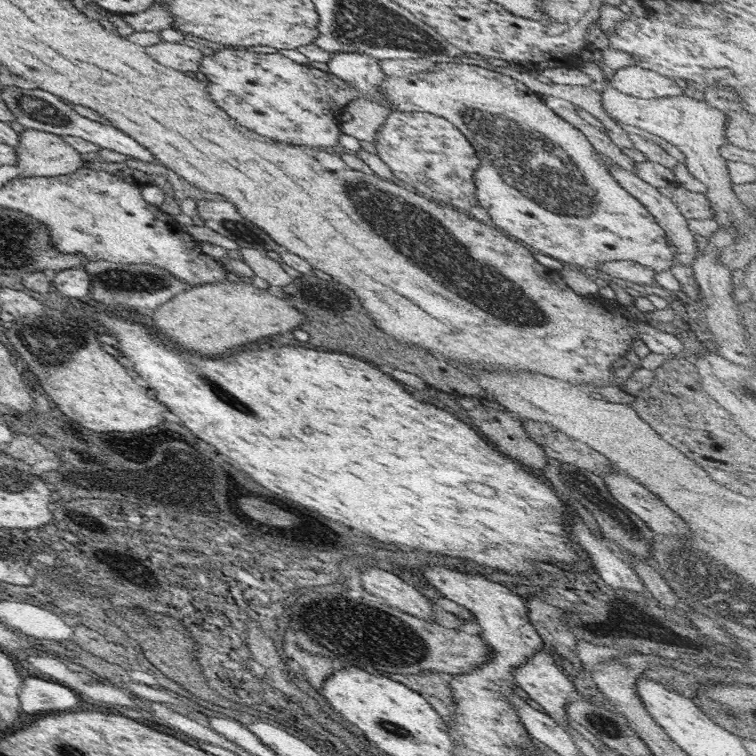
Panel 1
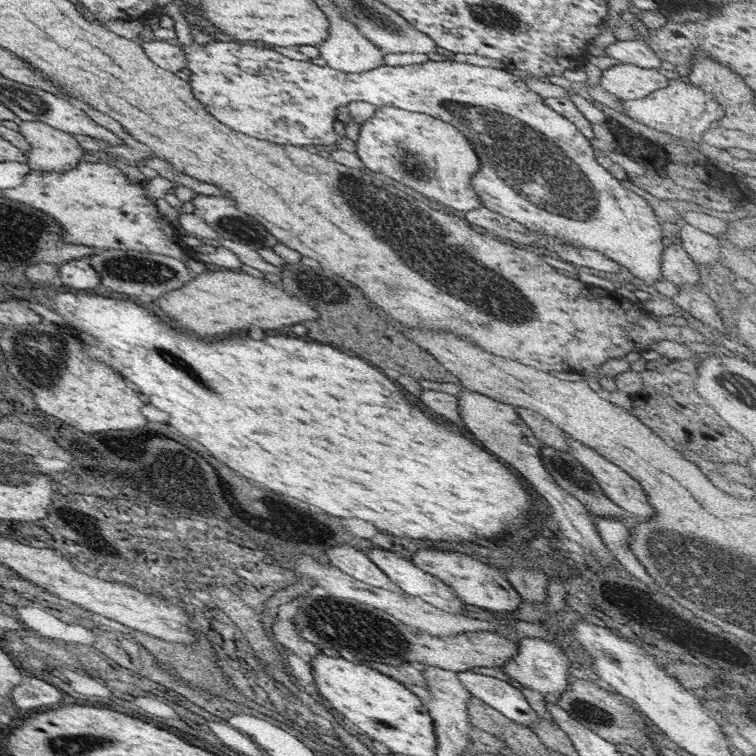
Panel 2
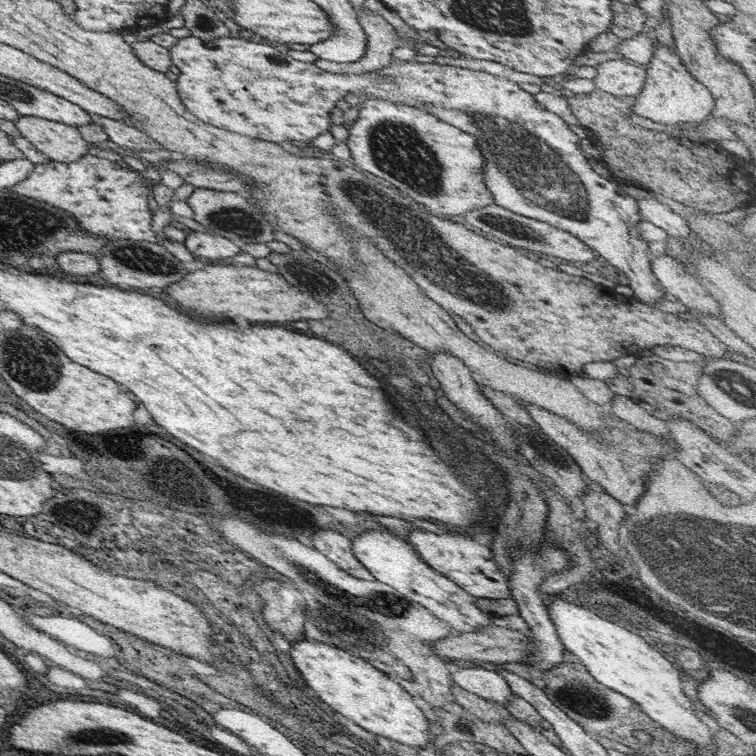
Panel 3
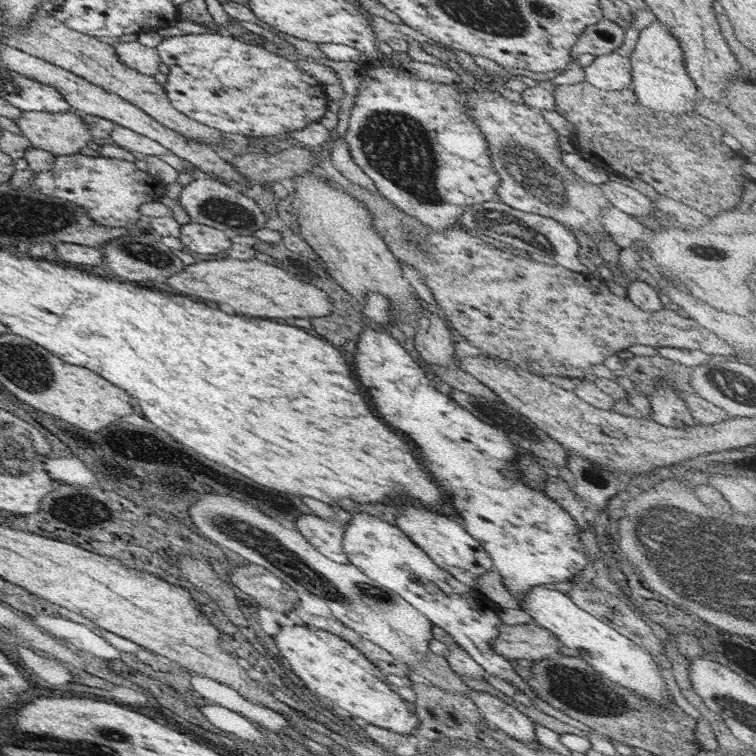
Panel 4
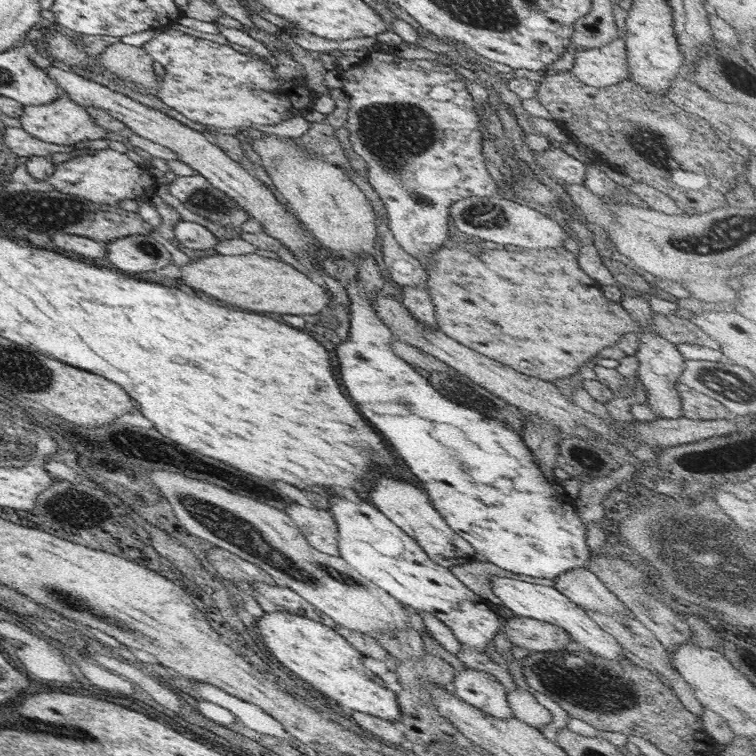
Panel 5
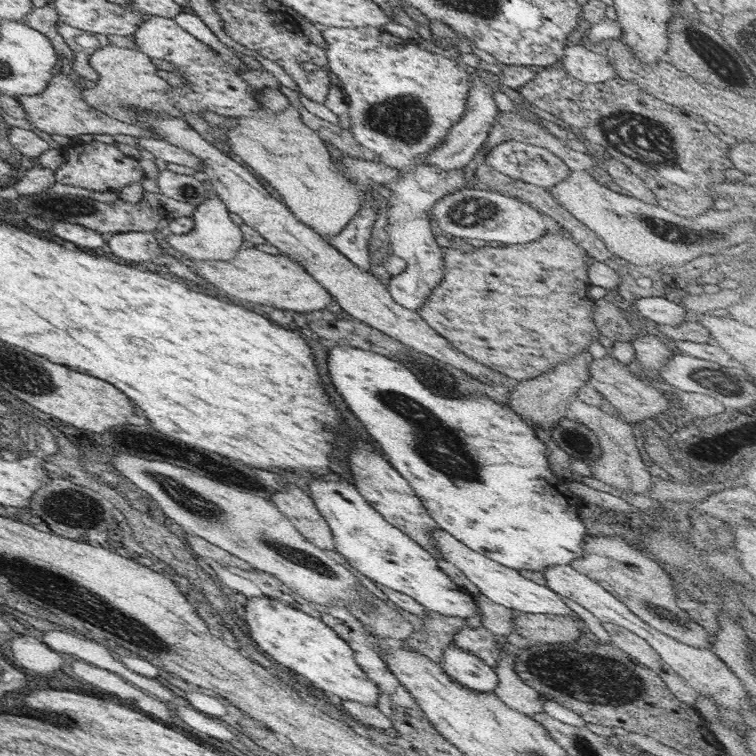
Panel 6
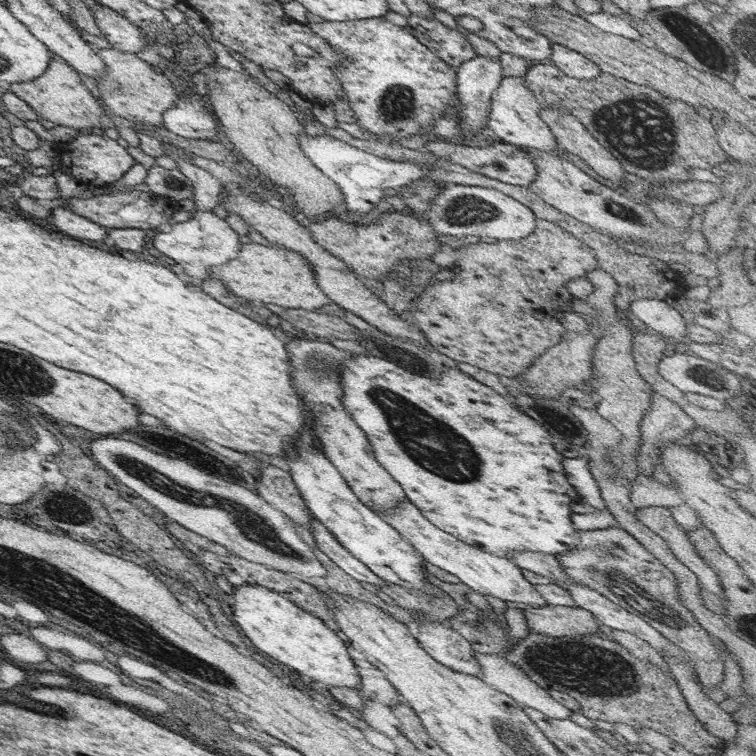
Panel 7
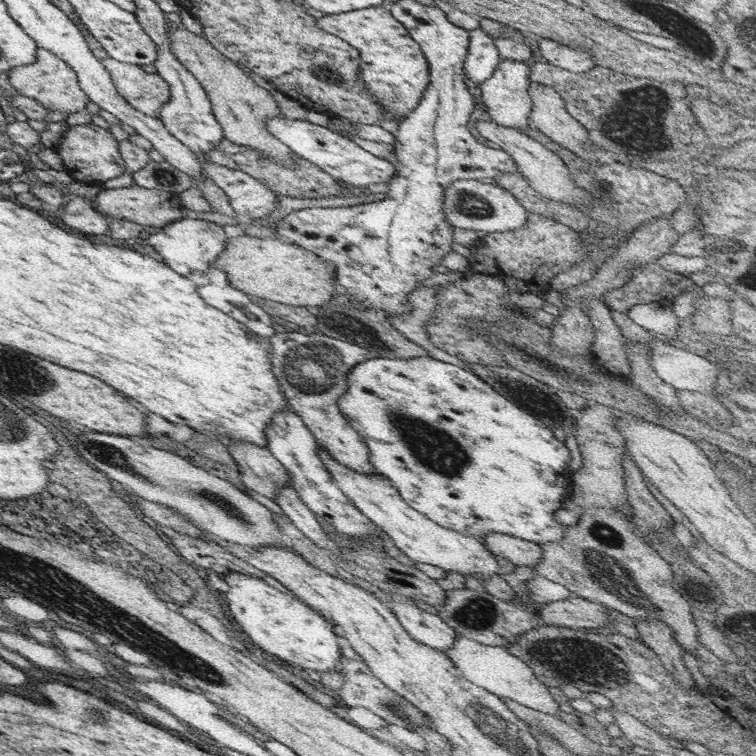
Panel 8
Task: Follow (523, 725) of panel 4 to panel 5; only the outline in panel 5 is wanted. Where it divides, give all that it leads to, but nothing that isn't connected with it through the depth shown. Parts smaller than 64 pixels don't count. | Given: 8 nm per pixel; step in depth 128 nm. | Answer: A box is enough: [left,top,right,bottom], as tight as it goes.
[452,668,516,720]

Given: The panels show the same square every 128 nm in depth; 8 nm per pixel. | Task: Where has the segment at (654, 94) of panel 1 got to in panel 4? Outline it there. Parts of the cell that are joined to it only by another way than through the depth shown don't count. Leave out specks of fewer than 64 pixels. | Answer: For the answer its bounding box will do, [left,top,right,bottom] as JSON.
[583,50,633,92]

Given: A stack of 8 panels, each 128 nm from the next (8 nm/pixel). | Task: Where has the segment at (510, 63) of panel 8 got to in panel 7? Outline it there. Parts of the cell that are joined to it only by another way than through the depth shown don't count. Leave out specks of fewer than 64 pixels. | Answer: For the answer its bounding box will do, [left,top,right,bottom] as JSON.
[487,76,565,157]

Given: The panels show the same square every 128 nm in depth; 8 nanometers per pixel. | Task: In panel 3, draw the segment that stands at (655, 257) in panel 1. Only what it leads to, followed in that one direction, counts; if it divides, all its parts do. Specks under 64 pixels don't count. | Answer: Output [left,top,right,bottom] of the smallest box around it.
[170,36,665,303]

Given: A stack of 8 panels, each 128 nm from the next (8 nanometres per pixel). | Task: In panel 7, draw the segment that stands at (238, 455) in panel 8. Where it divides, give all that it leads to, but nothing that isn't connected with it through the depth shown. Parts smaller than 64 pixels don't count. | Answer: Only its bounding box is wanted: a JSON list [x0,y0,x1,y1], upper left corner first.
[256,463,312,531]

